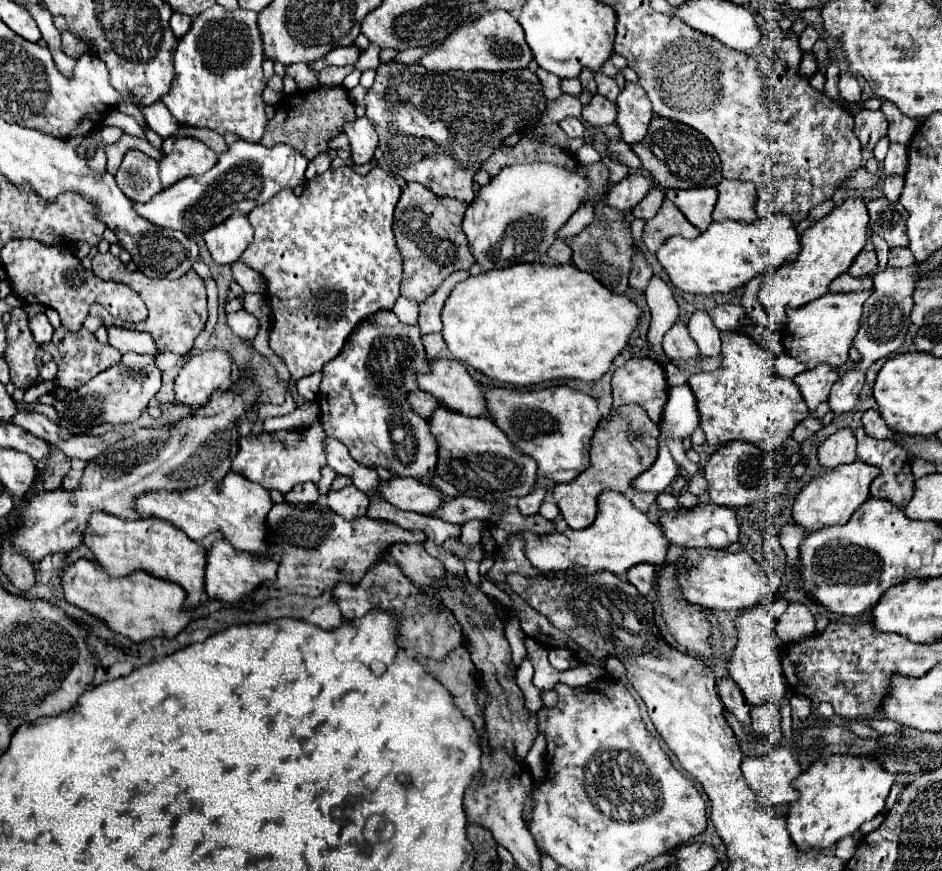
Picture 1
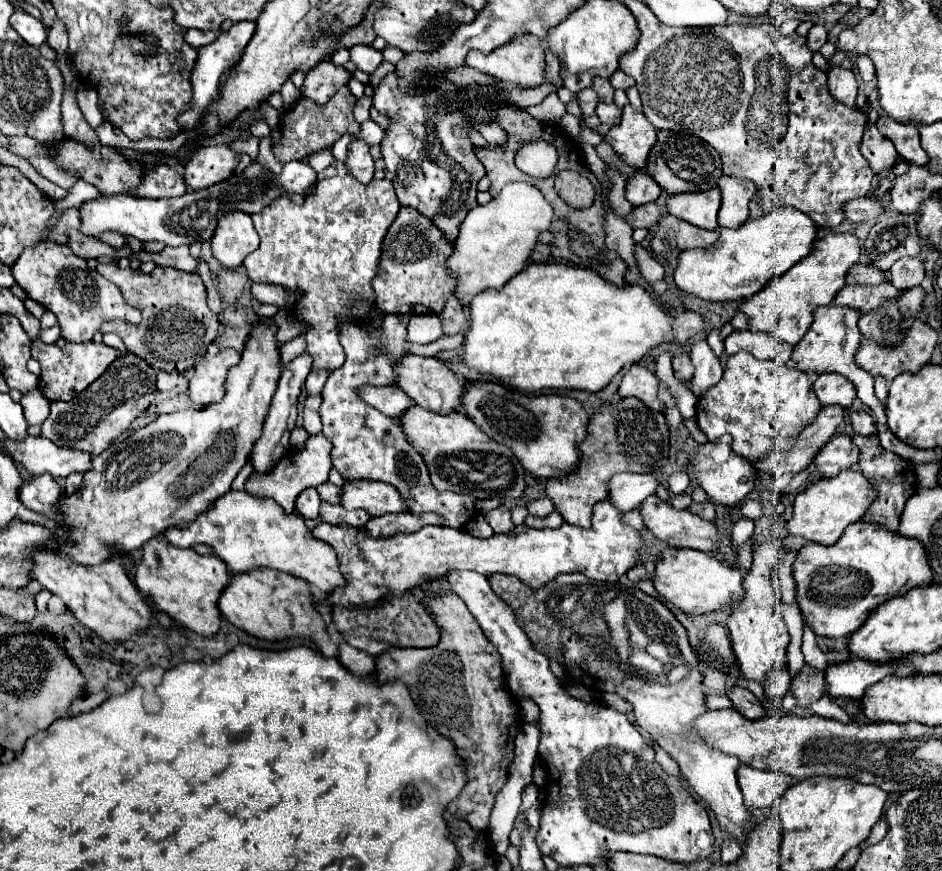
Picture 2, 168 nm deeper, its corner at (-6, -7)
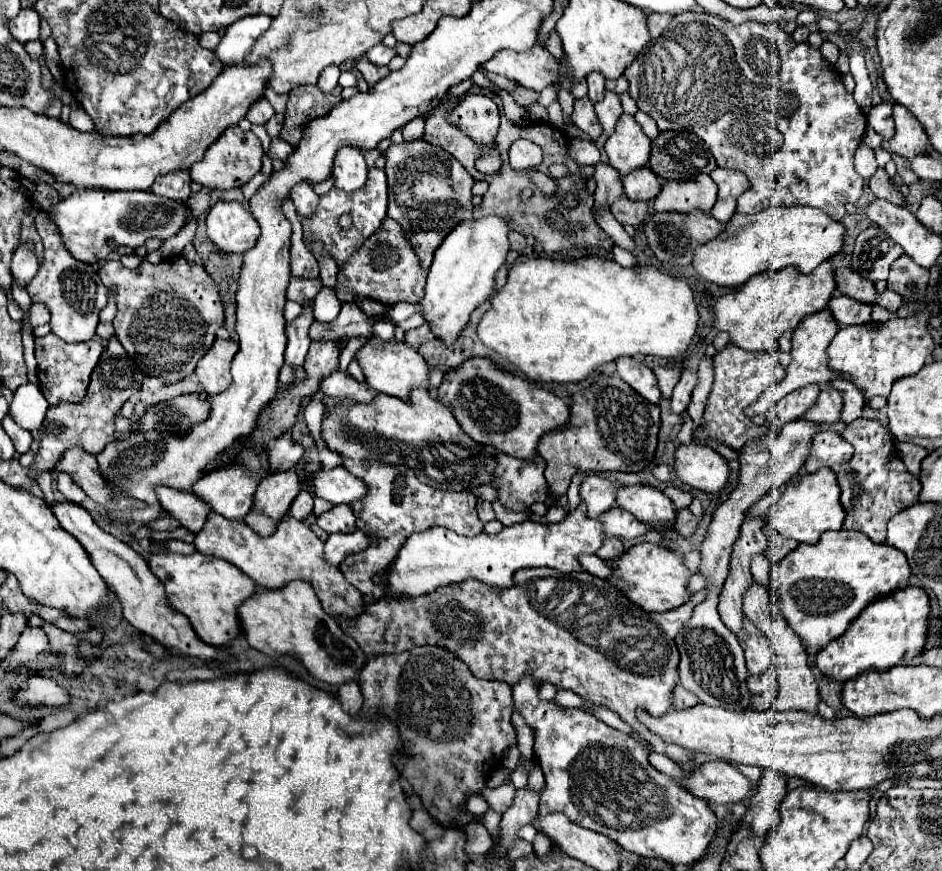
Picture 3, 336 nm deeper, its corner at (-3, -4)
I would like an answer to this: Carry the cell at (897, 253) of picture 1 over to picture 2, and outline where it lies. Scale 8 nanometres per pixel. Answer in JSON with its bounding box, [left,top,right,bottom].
[891,258,923,288]

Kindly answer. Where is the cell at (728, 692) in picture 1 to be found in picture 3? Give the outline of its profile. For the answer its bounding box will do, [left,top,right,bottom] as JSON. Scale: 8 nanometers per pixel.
[748,673,778,711]

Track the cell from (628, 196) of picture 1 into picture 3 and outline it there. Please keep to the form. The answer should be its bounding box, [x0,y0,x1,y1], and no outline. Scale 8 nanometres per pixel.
[622,167,660,201]

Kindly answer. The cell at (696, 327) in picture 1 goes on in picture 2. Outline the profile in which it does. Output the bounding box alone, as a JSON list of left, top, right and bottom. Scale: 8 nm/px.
[691,340,723,396]

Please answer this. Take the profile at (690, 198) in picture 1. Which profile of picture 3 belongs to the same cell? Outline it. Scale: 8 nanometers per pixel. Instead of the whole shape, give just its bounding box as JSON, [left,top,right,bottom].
[654,175,716,213]

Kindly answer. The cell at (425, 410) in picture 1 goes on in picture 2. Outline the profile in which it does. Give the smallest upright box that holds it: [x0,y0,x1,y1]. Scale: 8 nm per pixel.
[361,386,415,418]

